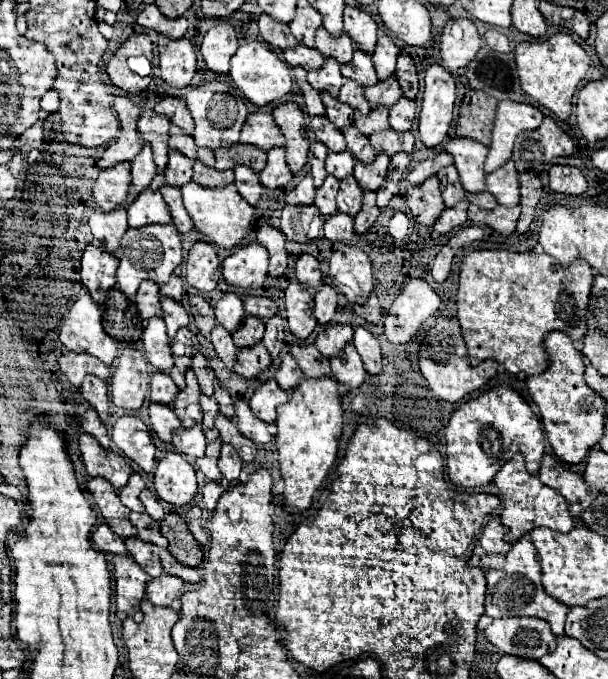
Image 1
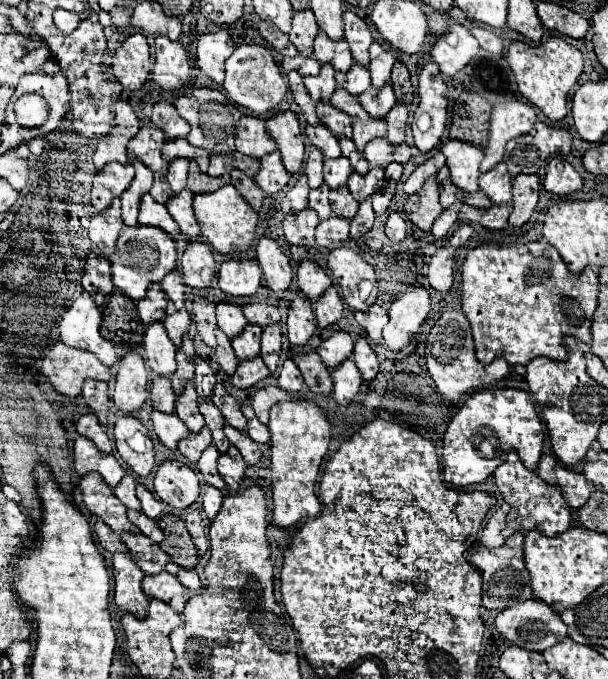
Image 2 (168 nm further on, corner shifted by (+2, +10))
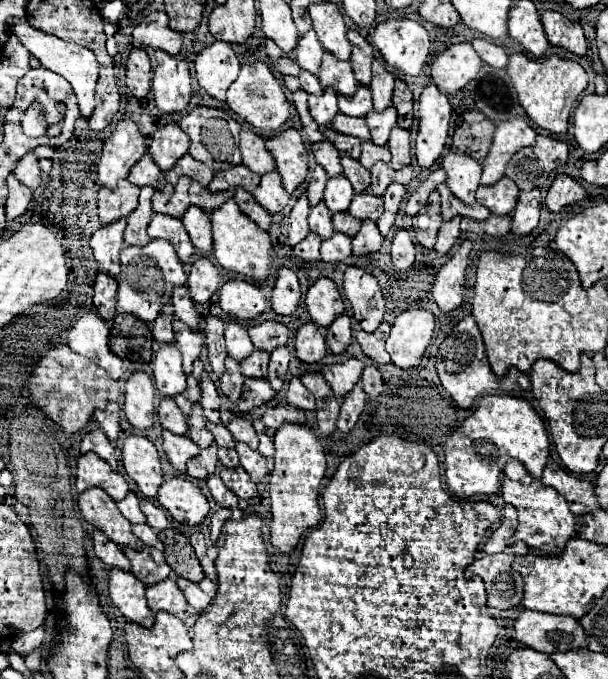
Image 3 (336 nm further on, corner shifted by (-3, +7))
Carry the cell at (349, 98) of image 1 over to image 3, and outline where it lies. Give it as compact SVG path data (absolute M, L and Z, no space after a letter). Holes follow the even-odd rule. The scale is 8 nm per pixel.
M337 113L333 119L333 129L345 135L355 135L359 139L369 139L365 117L347 117L345 113Z

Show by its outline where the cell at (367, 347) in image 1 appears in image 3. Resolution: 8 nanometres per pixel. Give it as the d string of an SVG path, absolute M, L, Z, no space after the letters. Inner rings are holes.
M367 365L363 369L361 385L363 385L365 393L369 395L369 399L375 399L383 391L383 379L381 379L381 373L379 373L379 369L375 365Z

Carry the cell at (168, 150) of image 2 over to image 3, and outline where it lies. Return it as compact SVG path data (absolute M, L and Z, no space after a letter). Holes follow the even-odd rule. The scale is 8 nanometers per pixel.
M185 153L183 159L179 159L177 165L173 165L173 169L169 169L169 171L165 173L167 181L173 183L173 185L175 185L175 181L177 181L181 175L187 175L187 177L191 177L191 179L197 179L197 181L201 181L201 185L209 185L209 181L213 179L213 171L211 171L207 165L203 165L201 161L193 159L189 153Z

